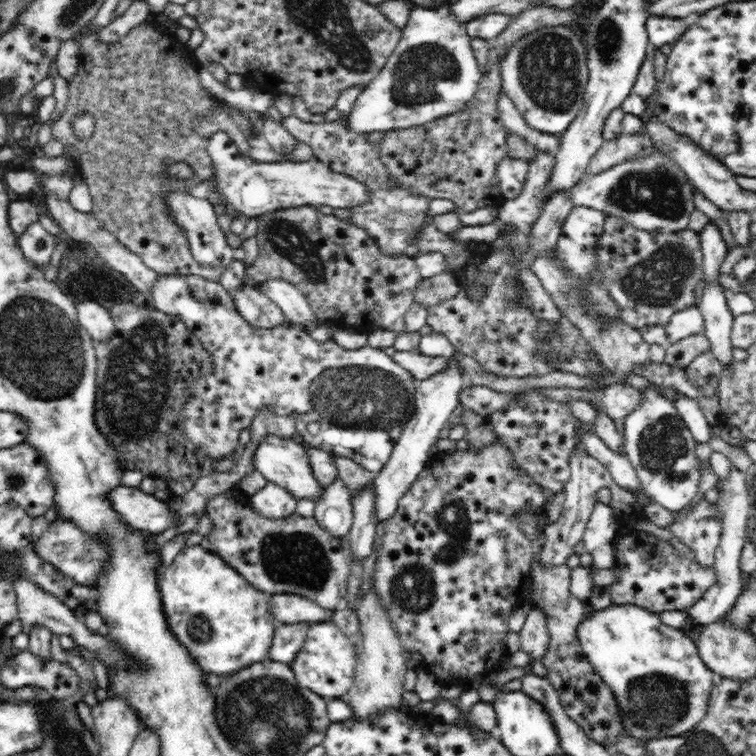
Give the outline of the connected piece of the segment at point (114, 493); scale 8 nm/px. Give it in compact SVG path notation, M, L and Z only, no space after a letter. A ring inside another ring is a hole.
M118 485L107 494L106 499L120 518L138 531L158 535L182 522L177 520L176 513L168 509L165 501L142 492L139 487Z

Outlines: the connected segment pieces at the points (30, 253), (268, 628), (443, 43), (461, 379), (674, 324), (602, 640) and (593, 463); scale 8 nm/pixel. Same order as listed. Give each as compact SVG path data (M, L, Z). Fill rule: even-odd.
M37 221L30 224L26 232L18 236L18 247L27 260L44 264L53 254L55 237L44 230L41 223Z
M201 544L186 546L167 567L158 585L167 628L204 673L225 676L248 667L251 663L269 660L268 652L272 646L275 626L271 610L268 610L270 595L256 590L221 556L206 550Z
M445 1L435 9L427 9L412 3L410 19L402 29L401 39L380 72L359 92L353 109L348 113L349 126L354 131L387 132L418 127L434 120L461 112L473 100L481 84L482 71L476 60L471 36L460 28L461 22L450 11Z
M451 358L448 360L449 368L447 370L427 380L416 381L414 412L402 426L401 435L393 446L388 462L373 480L374 489L376 489L378 523L384 520L386 522L394 516L394 512L398 508L398 499L408 492L409 486L427 464L430 458L429 448L436 444L440 430L447 426L446 422L448 422L450 414L459 405L459 392L468 385L459 364Z
M696 306L676 311L665 324L667 344L687 336L700 335L704 330L704 315Z
M632 604L608 606L594 610L578 624L577 634L590 665L617 696L622 709L625 736L644 742L656 738L672 738L690 732L705 718L711 688L715 685L717 676L710 667L706 667L696 643L681 629L664 624L658 613Z
M575 428L575 440L576 444L571 451L569 458L570 478L565 482L565 496L564 508L559 515L558 520L554 523L548 523L543 528L541 538L543 538L543 544L541 549L533 555L533 560L543 568L552 568L552 566L564 566L569 556L574 554L574 546L582 540L586 523L594 510L596 501L595 492L602 487L612 488L614 490L614 502L612 502L612 508L618 510L618 512L624 512L624 514L630 514L630 512L640 512L640 506L634 494L630 491L625 491L620 488L620 485L614 481L612 475L608 472L607 466L604 466L600 461L596 460L585 448L580 446L581 430Z

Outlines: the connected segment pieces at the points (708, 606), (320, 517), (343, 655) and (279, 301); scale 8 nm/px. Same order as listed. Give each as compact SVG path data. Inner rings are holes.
M730 464L730 474L726 480L716 483L714 488L718 489L719 498L716 500L716 504L719 507L720 515L724 519L724 528L722 528L722 538L720 538L720 544L715 550L715 564L717 568L718 580L714 582L714 585L709 588L708 591L698 599L698 602L694 603L688 610L689 618L693 620L695 624L707 625L717 621L722 616L726 615L726 612L733 607L735 600L740 596L742 590L742 578L740 577L741 568L739 567L739 560L742 547L747 538L747 520L750 516L750 498L747 491L747 484L745 483L745 473L735 469Z
M336 477L316 501L313 515L330 535L342 538L349 533L353 523L352 495L348 485Z
M332 621L309 624L302 650L294 657L290 667L300 686L310 689L326 699L346 698L353 685L357 654L349 636L346 636Z
M270 280L255 287L264 292L264 295L268 296L294 325L310 326L318 322L319 318L311 310L308 299L292 284L284 280Z

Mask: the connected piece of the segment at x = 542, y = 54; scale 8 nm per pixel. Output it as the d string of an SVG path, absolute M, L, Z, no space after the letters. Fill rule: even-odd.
M569 27L542 28L518 38L498 60L503 92L530 127L551 135L563 133L581 111L588 84L586 48Z

